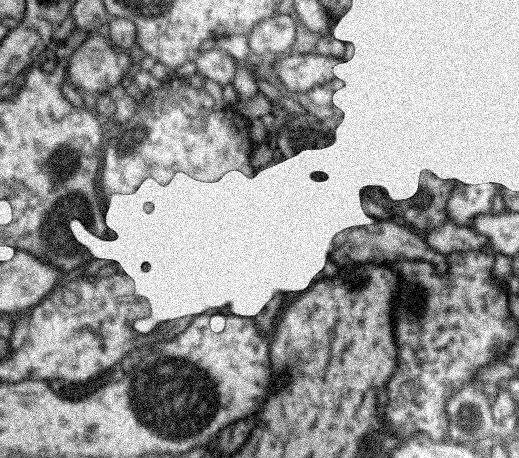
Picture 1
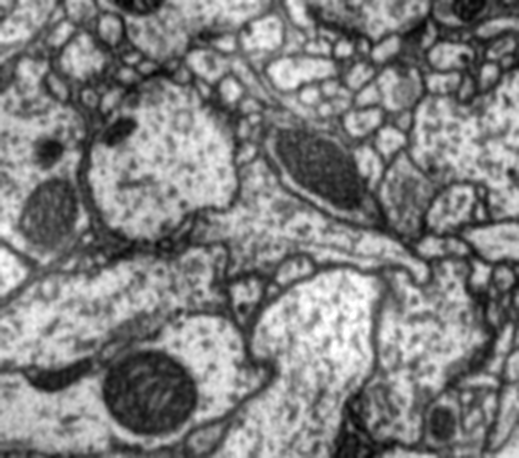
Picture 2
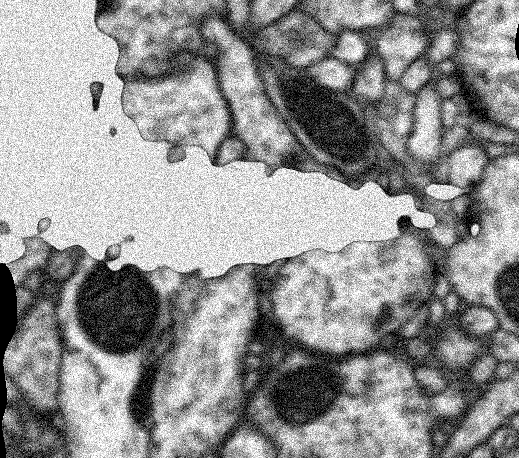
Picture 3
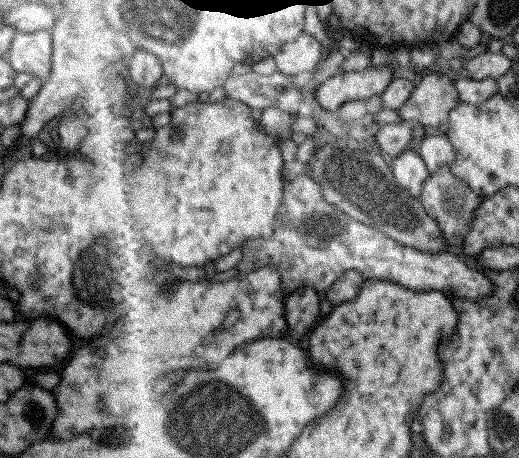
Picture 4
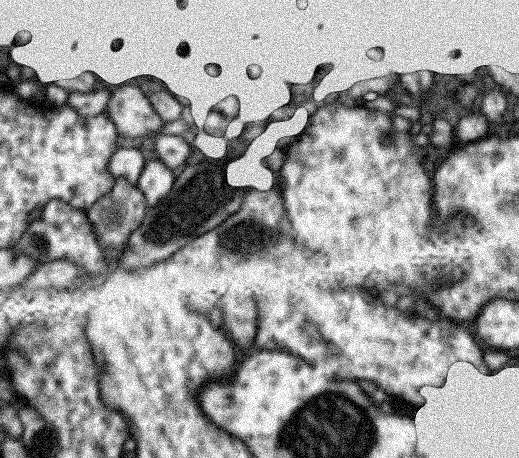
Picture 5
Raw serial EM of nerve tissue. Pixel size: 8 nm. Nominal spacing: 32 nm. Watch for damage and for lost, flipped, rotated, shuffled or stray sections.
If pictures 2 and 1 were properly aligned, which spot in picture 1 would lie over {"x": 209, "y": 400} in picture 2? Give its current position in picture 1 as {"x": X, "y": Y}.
{"x": 235, "y": 401}

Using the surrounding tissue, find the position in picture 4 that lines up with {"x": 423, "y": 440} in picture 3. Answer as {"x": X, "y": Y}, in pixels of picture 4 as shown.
{"x": 36, "y": 165}

